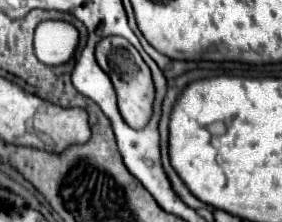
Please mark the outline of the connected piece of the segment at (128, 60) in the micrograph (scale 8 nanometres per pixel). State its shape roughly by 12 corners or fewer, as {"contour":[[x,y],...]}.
{"contour":[[123,37],[95,57],[109,75],[125,123],[141,129],[155,101],[151,71]]}

